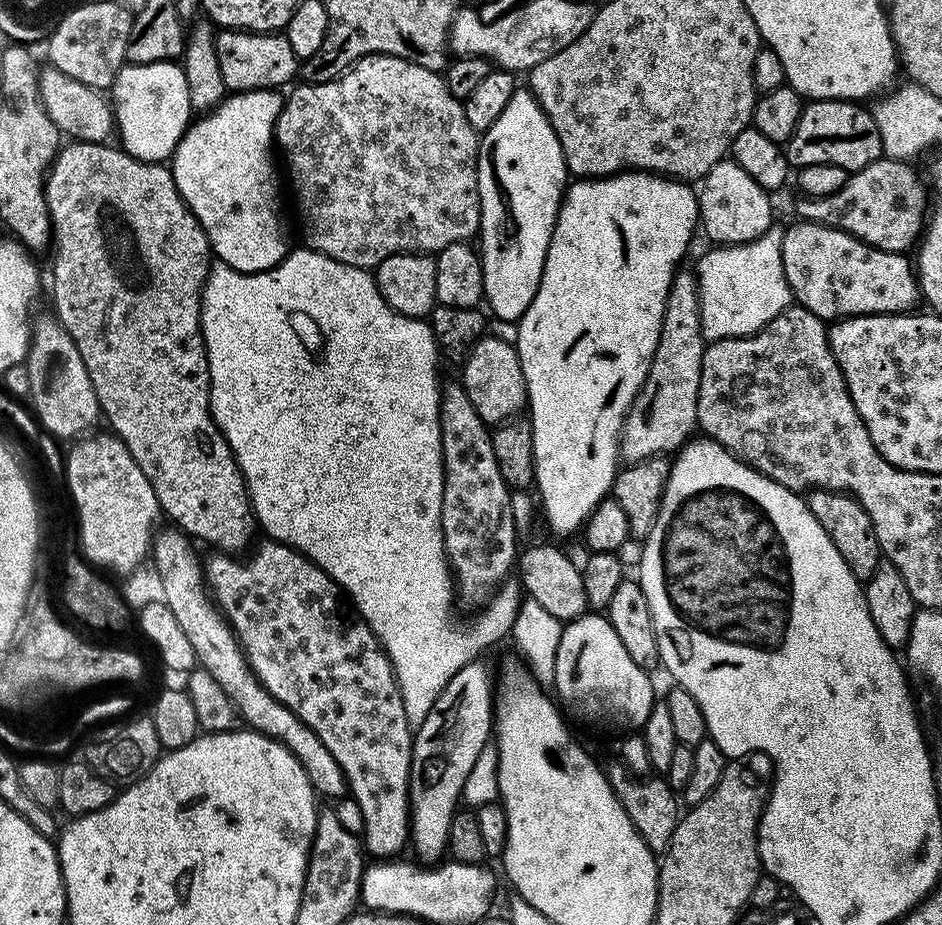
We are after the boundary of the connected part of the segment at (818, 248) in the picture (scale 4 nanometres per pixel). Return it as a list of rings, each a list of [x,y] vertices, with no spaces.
[[[809,220],[795,223],[783,229],[780,249],[782,270],[799,307],[810,310],[820,320],[835,322],[850,316],[908,314],[916,303],[921,303],[914,264],[905,253],[878,250],[841,228]]]

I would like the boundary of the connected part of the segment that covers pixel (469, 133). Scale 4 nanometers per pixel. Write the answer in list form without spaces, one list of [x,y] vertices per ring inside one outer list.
[[[363,56],[358,63],[348,68],[342,75],[335,76],[333,80],[327,80],[321,84],[297,83],[297,88],[292,93],[287,93],[284,105],[280,111],[280,117],[276,119],[276,134],[274,144],[277,149],[284,151],[284,164],[288,167],[288,180],[292,183],[292,196],[296,199],[296,220],[300,223],[300,236],[303,247],[312,248],[318,254],[326,254],[330,258],[334,258],[338,262],[346,262],[346,266],[358,266],[374,270],[383,260],[390,258],[399,252],[422,252],[425,254],[435,254],[440,252],[446,246],[451,244],[463,244],[471,241],[473,237],[480,231],[480,191],[478,190],[478,170],[476,169],[476,155],[480,149],[480,141],[478,134],[474,130],[474,126],[470,126],[470,121],[466,119],[466,110],[463,103],[458,98],[454,98],[454,94],[450,94],[450,90],[446,86],[443,75],[434,70],[426,70],[426,66],[418,66],[414,62],[410,62],[406,58],[398,58],[397,56]]]

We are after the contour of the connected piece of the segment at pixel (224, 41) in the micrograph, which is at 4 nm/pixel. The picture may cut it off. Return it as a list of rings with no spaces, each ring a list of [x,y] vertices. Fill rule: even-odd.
[[[223,29],[215,35],[215,50],[221,76],[227,91],[255,92],[258,89],[273,90],[293,80],[299,73],[300,62],[285,33],[244,32],[236,29]]]

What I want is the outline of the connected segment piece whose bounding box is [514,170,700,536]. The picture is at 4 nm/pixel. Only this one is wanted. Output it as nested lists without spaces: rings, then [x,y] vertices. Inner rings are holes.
[[[629,170],[618,172],[615,176],[598,176],[595,178],[576,178],[564,189],[564,201],[560,204],[556,225],[550,238],[550,246],[546,254],[546,262],[542,270],[542,278],[526,314],[520,317],[514,343],[516,353],[522,362],[522,374],[526,378],[528,391],[527,411],[532,421],[532,437],[534,438],[534,481],[535,491],[540,491],[540,504],[544,507],[544,520],[560,536],[568,536],[571,532],[579,533],[587,524],[590,514],[611,493],[612,483],[616,481],[620,459],[620,431],[624,425],[626,414],[634,402],[634,398],[642,390],[646,382],[646,374],[650,370],[650,362],[654,358],[654,350],[658,346],[658,338],[662,330],[662,314],[666,306],[666,294],[670,290],[670,282],[676,277],[684,255],[692,244],[692,235],[698,232],[700,223],[700,207],[696,201],[696,192],[691,183],[674,180],[671,176],[657,176],[651,172]],[[608,187],[624,192],[627,188],[644,187],[644,224],[631,224],[628,220],[604,220],[604,204],[596,200]]]

